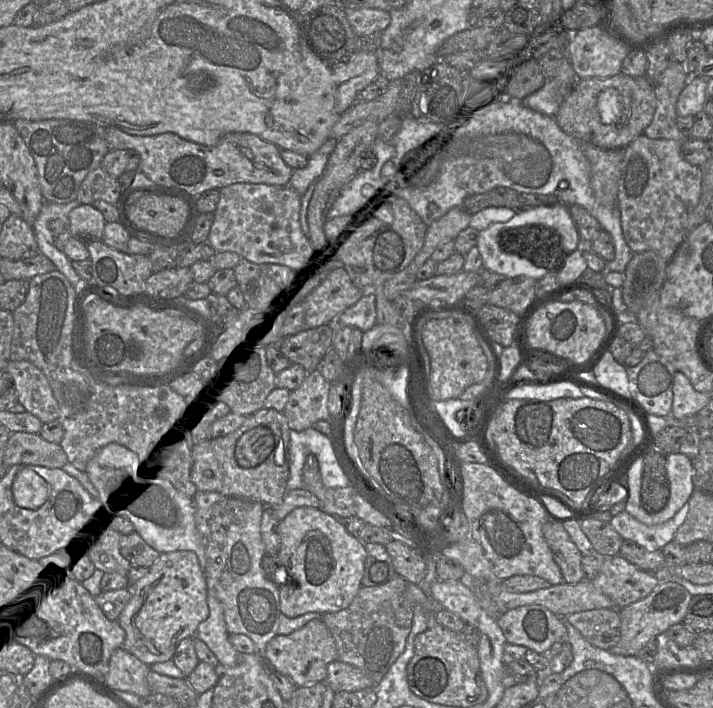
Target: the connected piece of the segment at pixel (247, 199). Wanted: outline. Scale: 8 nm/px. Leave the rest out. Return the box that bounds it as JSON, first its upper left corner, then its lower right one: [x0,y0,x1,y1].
[208,183,314,273]

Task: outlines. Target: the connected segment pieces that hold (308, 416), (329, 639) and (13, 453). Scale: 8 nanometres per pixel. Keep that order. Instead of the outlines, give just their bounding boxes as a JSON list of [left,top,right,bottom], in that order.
[[283,369,332,431],[265,619,337,687],[2,433,68,468]]

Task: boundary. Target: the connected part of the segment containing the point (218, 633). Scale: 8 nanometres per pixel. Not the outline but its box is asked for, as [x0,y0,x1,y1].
[196,592,240,666]

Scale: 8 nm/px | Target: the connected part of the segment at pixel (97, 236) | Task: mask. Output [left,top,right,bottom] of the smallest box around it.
[69,204,106,241]

